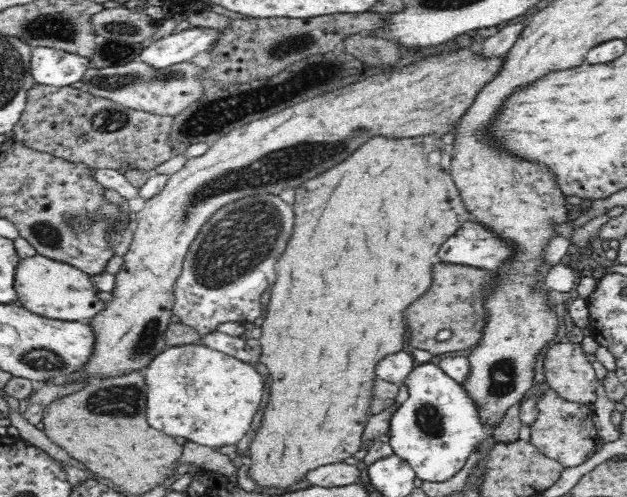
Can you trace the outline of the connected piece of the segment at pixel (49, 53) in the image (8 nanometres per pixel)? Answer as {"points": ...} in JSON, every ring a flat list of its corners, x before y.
{"points":[[46,46,32,47,30,67,37,84,70,86,83,76,89,59]]}

